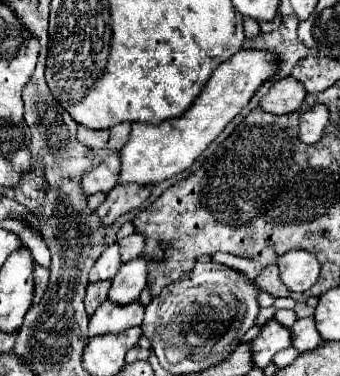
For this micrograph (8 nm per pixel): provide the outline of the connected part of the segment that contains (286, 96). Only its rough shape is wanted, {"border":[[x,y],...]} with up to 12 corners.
{"border":[[292,76],[276,80],[260,102],[270,114],[300,108],[304,86]]}

